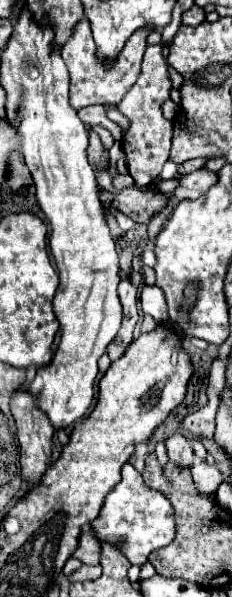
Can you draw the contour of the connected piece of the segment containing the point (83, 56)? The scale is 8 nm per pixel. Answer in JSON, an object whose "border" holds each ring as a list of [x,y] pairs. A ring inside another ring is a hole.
{"border":[[[82,19],[76,29],[74,35],[70,37],[70,41],[62,47],[60,55],[68,67],[70,73],[70,105],[78,111],[82,107],[88,105],[110,105],[110,103],[120,103],[124,93],[136,83],[136,77],[140,75],[140,61],[144,57],[144,49],[146,49],[146,37],[152,29],[138,29],[126,43],[126,47],[120,51],[116,63],[112,65],[104,65],[100,59],[96,59],[94,55],[94,41],[92,41],[92,33],[90,33],[90,25],[88,19]]]}

